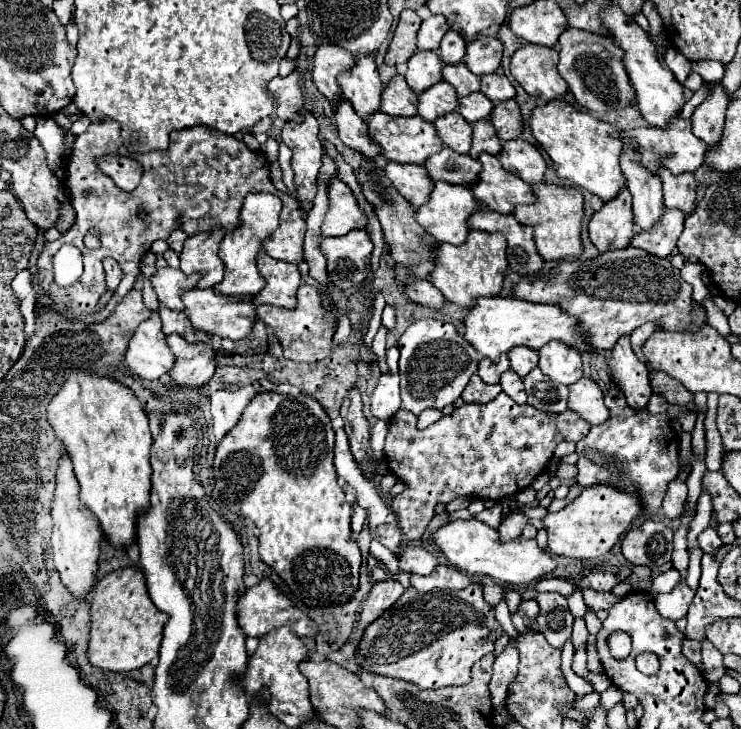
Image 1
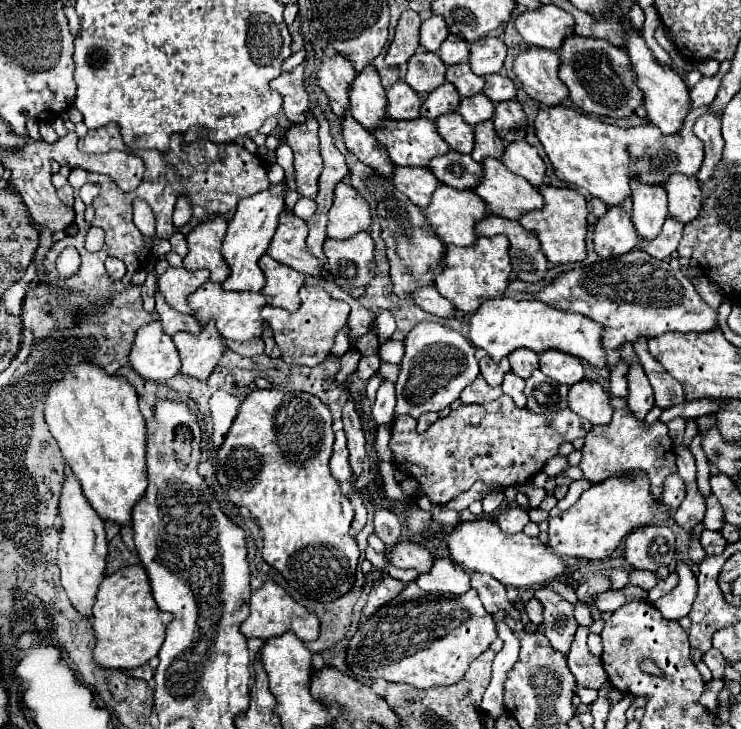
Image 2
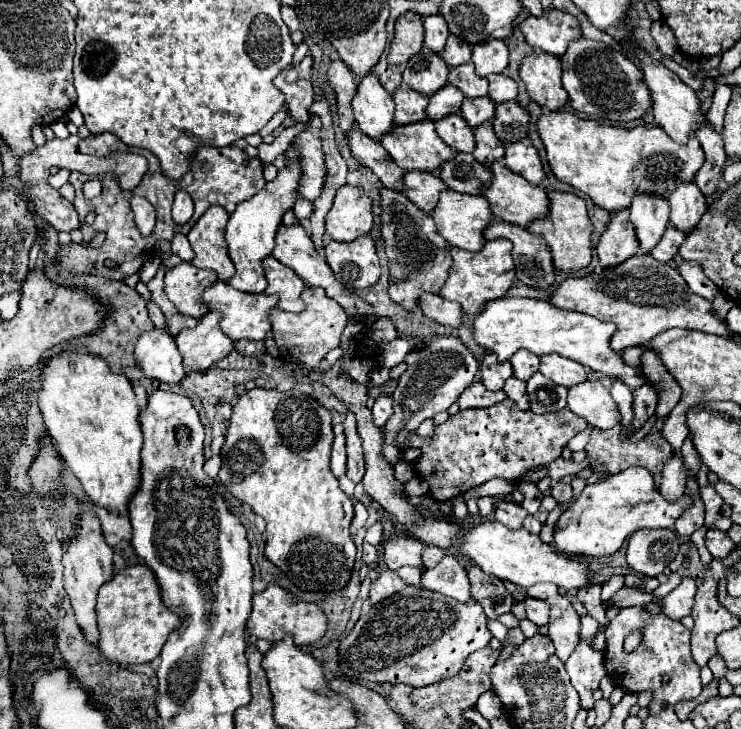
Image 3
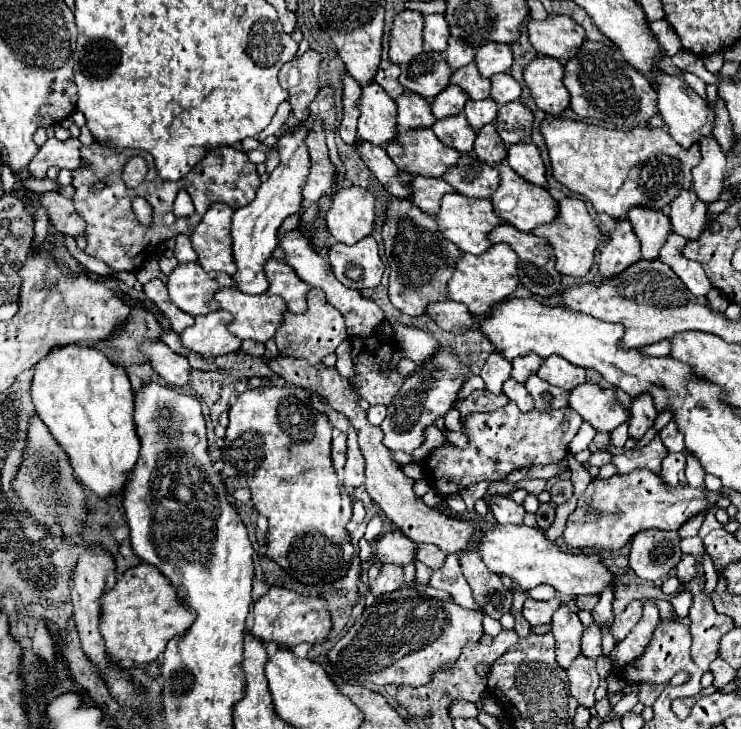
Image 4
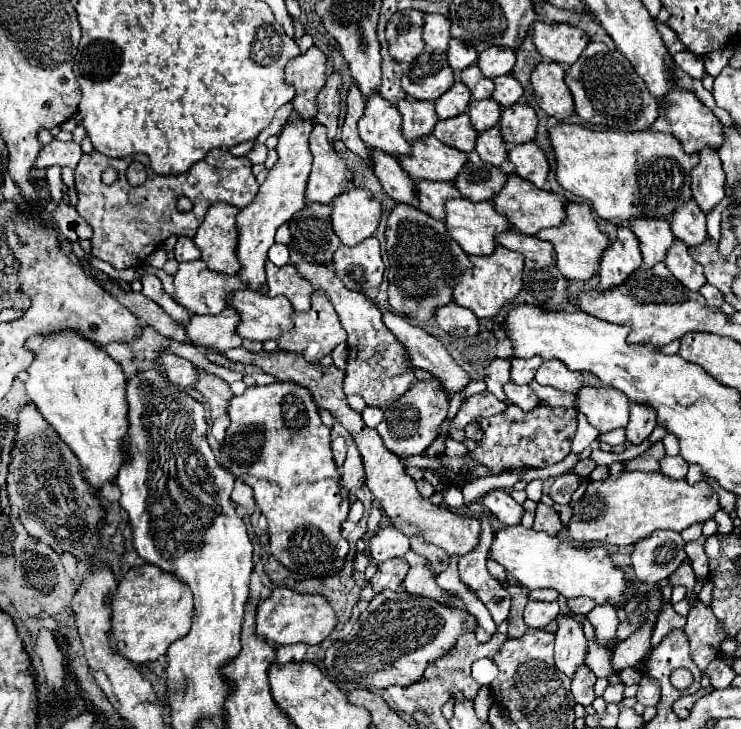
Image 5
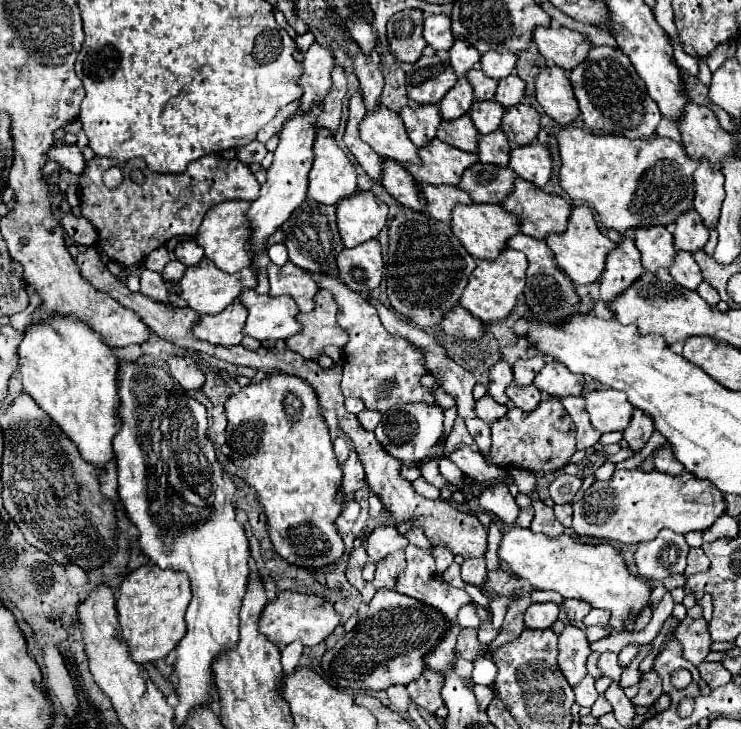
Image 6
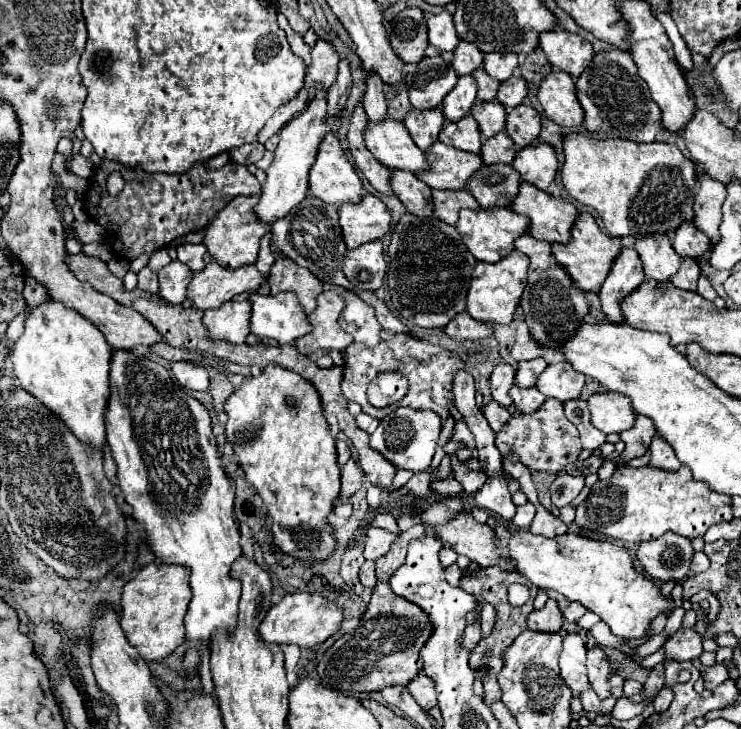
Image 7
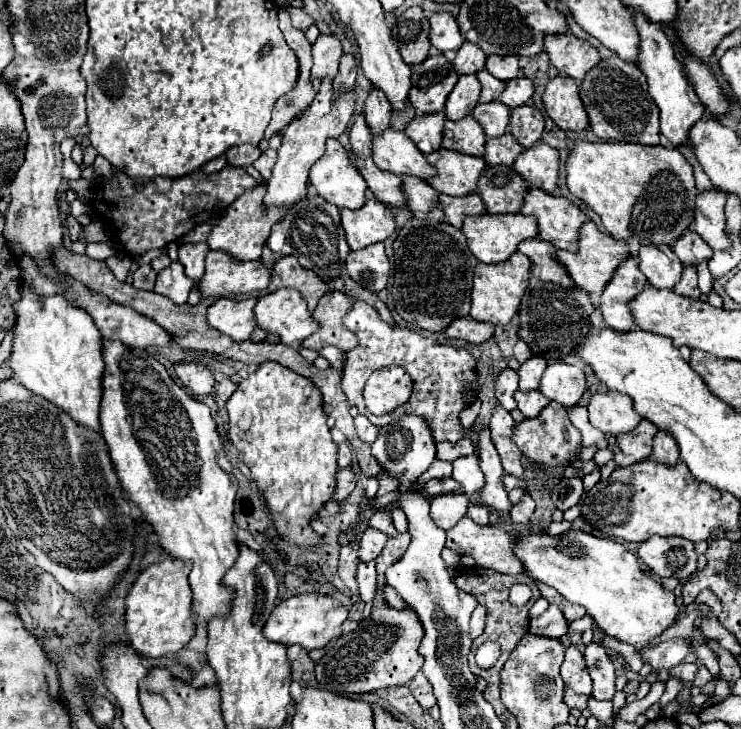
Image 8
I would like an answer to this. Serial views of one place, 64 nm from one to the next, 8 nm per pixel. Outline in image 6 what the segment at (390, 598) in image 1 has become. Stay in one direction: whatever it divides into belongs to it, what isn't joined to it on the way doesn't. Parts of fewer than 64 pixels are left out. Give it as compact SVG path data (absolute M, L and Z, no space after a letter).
M404 550L402 552L394 552L390 554L390 558L384 558L382 562L376 564L376 576L372 580L374 588L388 588L394 590L396 588L396 580L398 574L406 568L406 558L404 558Z

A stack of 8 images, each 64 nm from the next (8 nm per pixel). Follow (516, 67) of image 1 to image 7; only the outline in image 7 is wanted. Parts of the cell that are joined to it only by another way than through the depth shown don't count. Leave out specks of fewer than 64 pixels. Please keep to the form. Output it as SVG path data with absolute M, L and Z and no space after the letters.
M552 70L544 76L538 90L538 102L544 108L544 114L560 126L580 126L582 108L576 98L574 80L562 70Z

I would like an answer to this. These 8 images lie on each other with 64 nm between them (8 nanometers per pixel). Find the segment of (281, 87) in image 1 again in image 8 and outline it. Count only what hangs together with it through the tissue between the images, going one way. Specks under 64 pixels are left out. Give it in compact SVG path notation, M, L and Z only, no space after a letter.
M320 34L312 46L312 58L314 58L312 80L322 80L322 78L334 80L338 74L340 56L342 56L342 44L332 34L328 36Z

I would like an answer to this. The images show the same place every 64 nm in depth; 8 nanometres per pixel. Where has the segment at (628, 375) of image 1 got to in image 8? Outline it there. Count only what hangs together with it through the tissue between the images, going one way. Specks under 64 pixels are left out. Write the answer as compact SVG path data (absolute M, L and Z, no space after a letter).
M643 418L632 432L620 434L618 436L620 450L614 454L616 466L630 466L648 458L657 431L658 428L652 422Z

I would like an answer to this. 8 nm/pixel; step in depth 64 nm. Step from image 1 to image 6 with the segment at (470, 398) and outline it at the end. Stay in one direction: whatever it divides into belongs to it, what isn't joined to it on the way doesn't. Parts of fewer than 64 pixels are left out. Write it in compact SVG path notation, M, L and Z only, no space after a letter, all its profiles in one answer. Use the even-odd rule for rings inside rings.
M486 394L484 398L476 400L474 412L478 414L478 418L482 418L486 422L494 422L494 420L502 418L502 414L506 414L508 408L504 404L498 404L494 398L490 398L490 394ZM458 416L454 422L454 428L452 428L452 432L450 432L446 440L443 455L448 457L448 454L455 448L456 444L462 443L471 446L474 444L474 441L466 428L464 420L462 420L462 416Z

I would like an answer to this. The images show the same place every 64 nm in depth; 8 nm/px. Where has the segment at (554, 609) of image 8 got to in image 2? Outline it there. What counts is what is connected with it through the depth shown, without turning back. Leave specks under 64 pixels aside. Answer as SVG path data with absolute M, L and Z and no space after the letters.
M532 598L526 602L526 604L524 604L524 610L526 610L526 614L530 616L530 620L532 620L536 626L542 622L542 604L540 604L536 598Z

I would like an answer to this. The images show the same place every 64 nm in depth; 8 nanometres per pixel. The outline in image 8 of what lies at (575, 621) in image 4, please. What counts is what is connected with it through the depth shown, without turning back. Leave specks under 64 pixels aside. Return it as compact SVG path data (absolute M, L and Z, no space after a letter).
M576 644L566 646L566 658L560 666L560 676L564 684L576 694L592 694L592 680L588 676L588 668L584 664L584 656Z

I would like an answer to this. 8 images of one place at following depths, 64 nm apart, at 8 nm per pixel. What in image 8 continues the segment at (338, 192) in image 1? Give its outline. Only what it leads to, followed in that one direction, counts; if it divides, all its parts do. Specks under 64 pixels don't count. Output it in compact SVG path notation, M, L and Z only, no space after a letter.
M376 198L366 200L366 204L358 210L342 208L340 216L350 250L360 250L364 246L382 242L396 228L394 214L386 204L378 202Z

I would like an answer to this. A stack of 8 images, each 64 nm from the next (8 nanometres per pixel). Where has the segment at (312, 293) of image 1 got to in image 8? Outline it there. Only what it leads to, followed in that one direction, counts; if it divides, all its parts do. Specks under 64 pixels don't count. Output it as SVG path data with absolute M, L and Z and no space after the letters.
M338 290L326 292L312 314L318 322L318 330L312 336L308 336L302 342L302 346L312 350L322 350L324 346L336 346L344 352L352 350L358 344L358 338L342 324L342 318L350 306L352 306L352 300L346 294Z

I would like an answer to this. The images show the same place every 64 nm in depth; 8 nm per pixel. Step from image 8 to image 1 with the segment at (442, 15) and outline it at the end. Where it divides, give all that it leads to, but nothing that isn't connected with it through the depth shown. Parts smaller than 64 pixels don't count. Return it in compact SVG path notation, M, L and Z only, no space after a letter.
M430 16L418 30L418 50L438 50L442 36L450 30L444 16Z

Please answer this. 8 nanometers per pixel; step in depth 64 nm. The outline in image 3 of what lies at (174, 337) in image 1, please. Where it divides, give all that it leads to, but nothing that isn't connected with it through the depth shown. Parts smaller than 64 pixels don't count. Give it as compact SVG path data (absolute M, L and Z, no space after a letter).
M208 312L194 330L182 330L174 338L186 370L206 372L232 352L234 342L222 334L218 322L220 314Z

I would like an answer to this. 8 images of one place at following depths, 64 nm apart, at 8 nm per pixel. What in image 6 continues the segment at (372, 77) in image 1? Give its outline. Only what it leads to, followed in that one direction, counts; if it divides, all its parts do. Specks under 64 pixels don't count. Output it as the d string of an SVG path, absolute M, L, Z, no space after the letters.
M382 104L376 106L376 110L368 110L360 122L360 138L380 158L392 158L400 164L420 162L416 146L406 136L402 118Z

